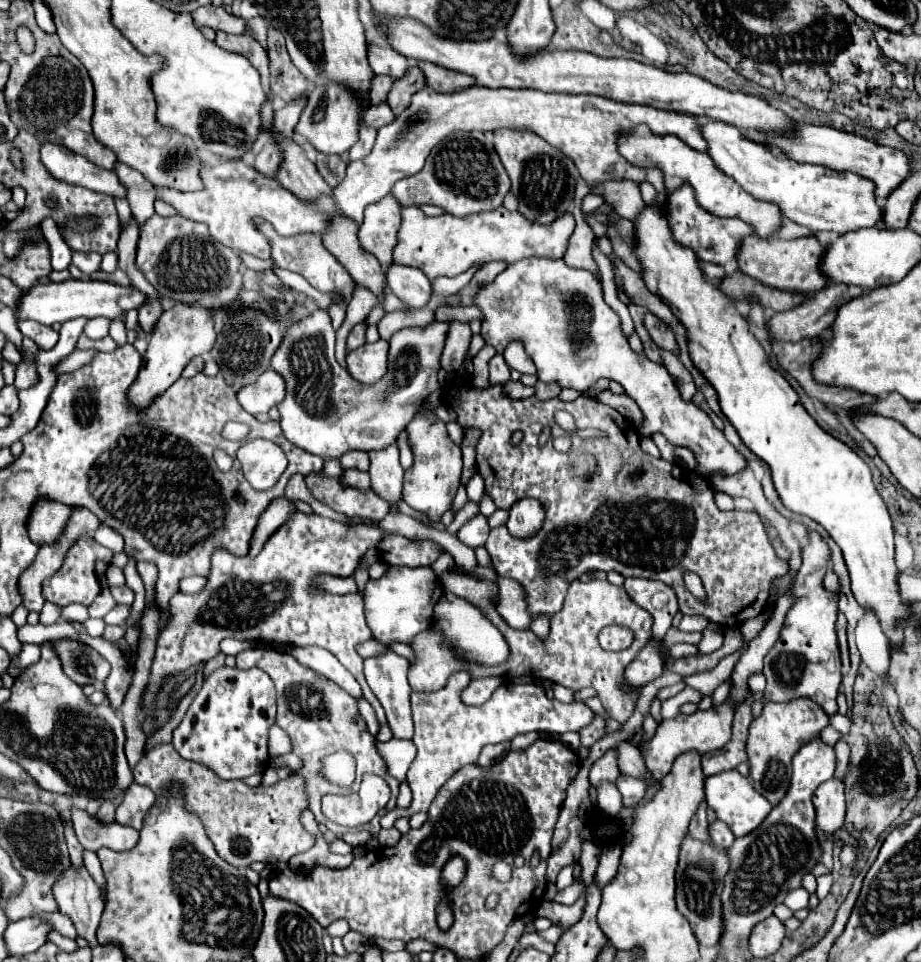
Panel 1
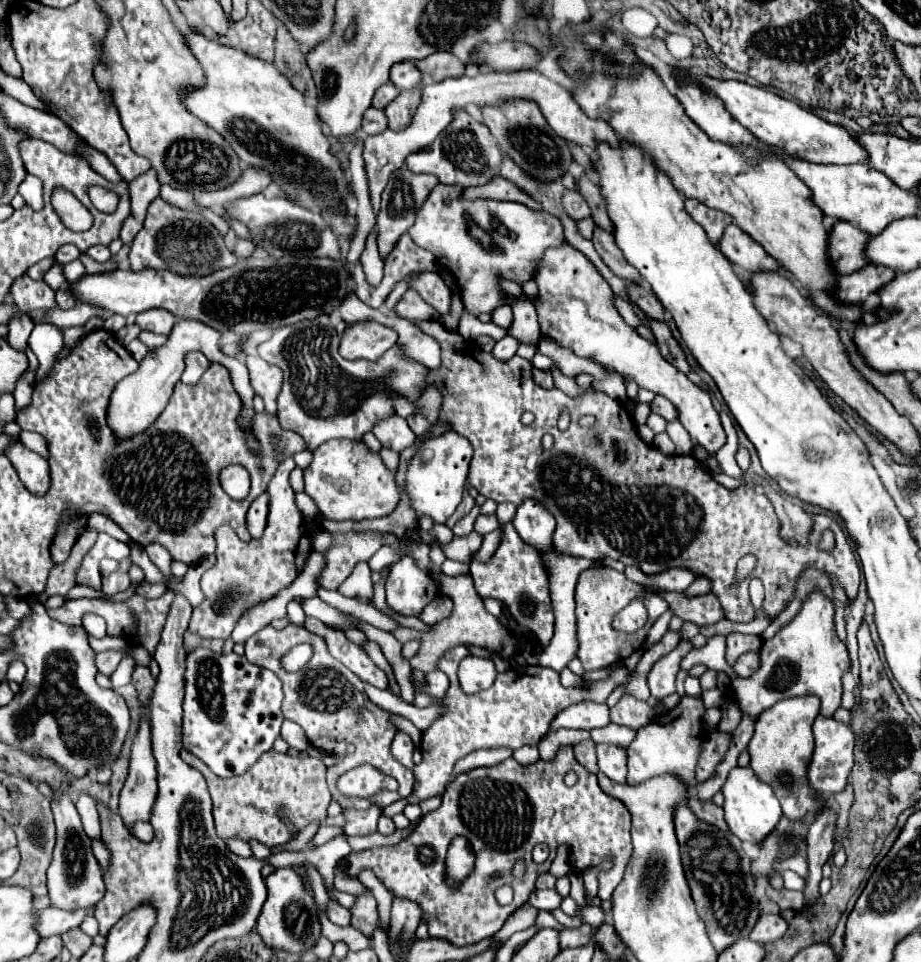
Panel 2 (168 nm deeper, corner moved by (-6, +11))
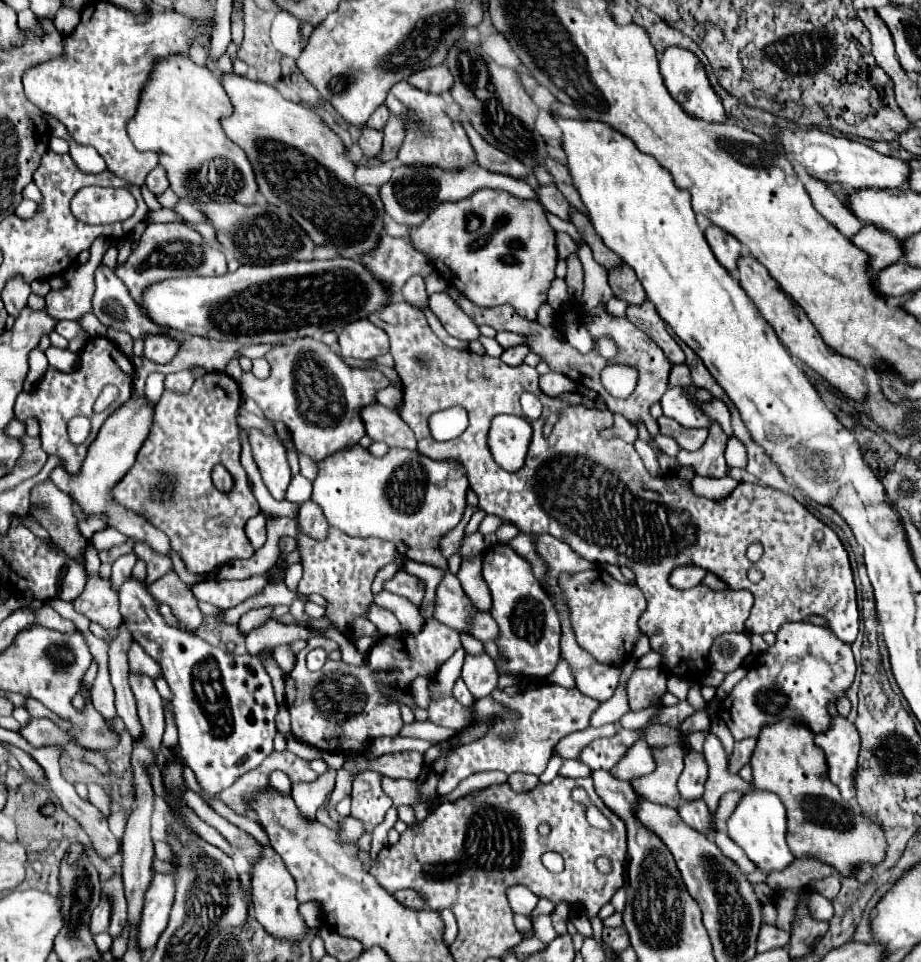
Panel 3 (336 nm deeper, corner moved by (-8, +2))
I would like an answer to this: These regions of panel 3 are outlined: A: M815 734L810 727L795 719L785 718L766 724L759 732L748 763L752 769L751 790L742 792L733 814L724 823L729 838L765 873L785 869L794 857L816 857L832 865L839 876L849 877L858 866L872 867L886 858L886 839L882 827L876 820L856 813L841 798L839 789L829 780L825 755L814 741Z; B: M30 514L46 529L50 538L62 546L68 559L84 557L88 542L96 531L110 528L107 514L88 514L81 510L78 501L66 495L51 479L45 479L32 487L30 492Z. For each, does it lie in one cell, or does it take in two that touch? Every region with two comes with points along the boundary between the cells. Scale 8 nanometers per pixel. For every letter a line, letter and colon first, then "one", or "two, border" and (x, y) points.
A: two, border (752, 786), (771, 790), (782, 803), (785, 809), (785, 842), (794, 856)
B: two, border (73, 499), (71, 501), (71, 510), (74, 514), (76, 527), (80, 534), (88, 541)

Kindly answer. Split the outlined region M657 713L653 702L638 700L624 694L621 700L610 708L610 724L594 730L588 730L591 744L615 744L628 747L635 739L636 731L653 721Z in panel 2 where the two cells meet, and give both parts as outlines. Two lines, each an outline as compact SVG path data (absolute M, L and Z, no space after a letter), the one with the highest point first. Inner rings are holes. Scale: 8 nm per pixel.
M628 694L622 695L621 700L610 708L609 714L612 724L627 726L635 731L647 726L656 715L653 702L644 702Z
M612 723L601 728L588 730L588 732L590 734L589 742L593 745L608 743L622 747L628 747L636 735L635 730L631 730L631 728L627 728L627 726L619 726Z

